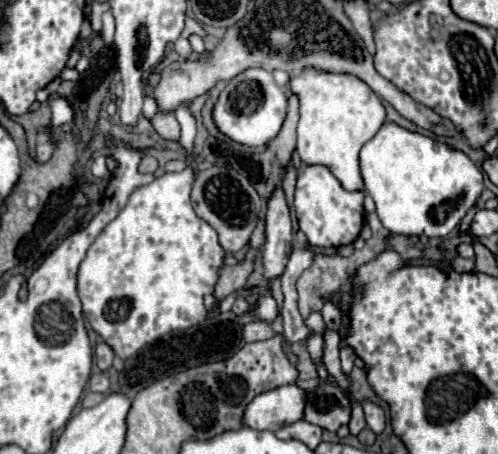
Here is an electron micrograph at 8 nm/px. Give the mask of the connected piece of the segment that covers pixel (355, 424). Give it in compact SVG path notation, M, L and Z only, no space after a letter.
M352 400L352 404L354 404L354 410L352 410L352 420L350 420L348 428L350 428L350 434L352 434L352 436L358 436L360 430L366 426L366 422L364 422L364 414L362 414L360 404L354 402L354 400Z

